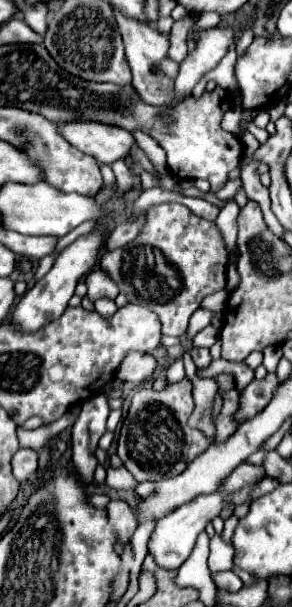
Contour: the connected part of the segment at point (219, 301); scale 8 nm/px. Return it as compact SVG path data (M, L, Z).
M222 290L210 296L207 296L201 303L201 307L213 312L221 312L226 307L228 301L228 292Z

